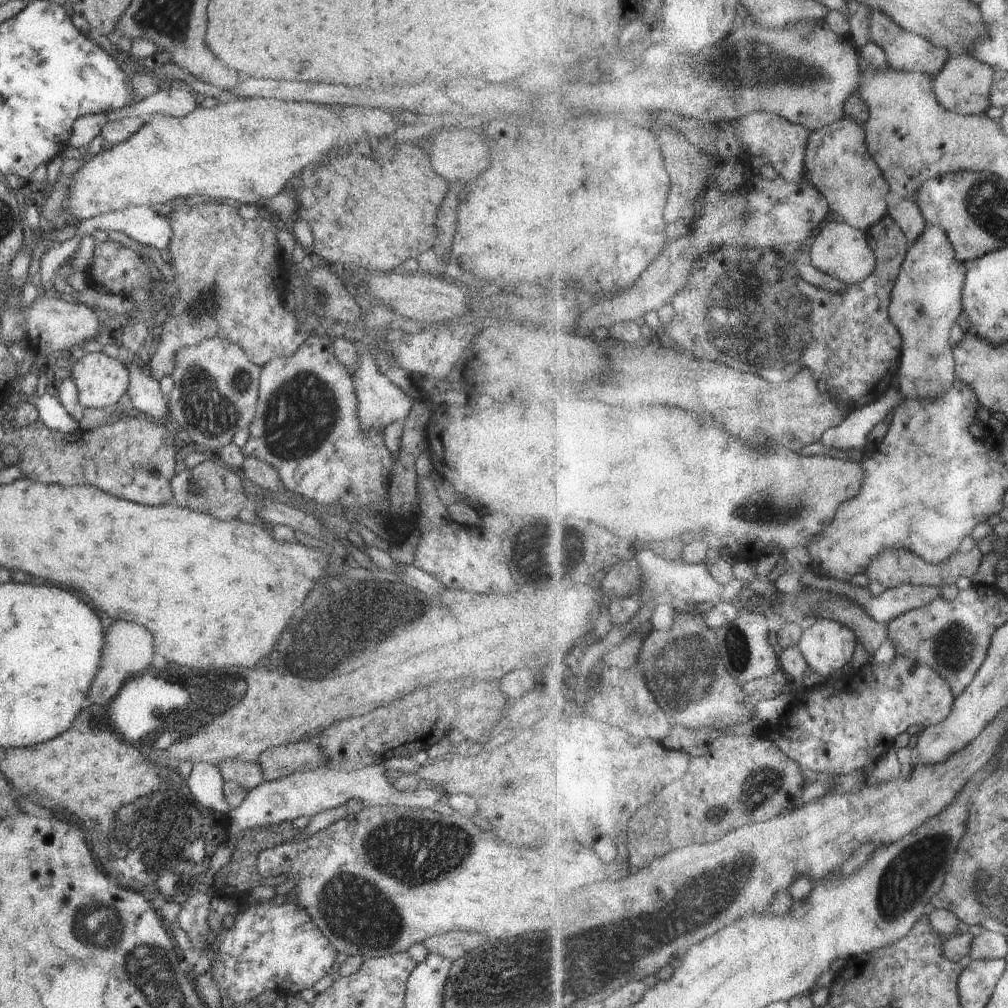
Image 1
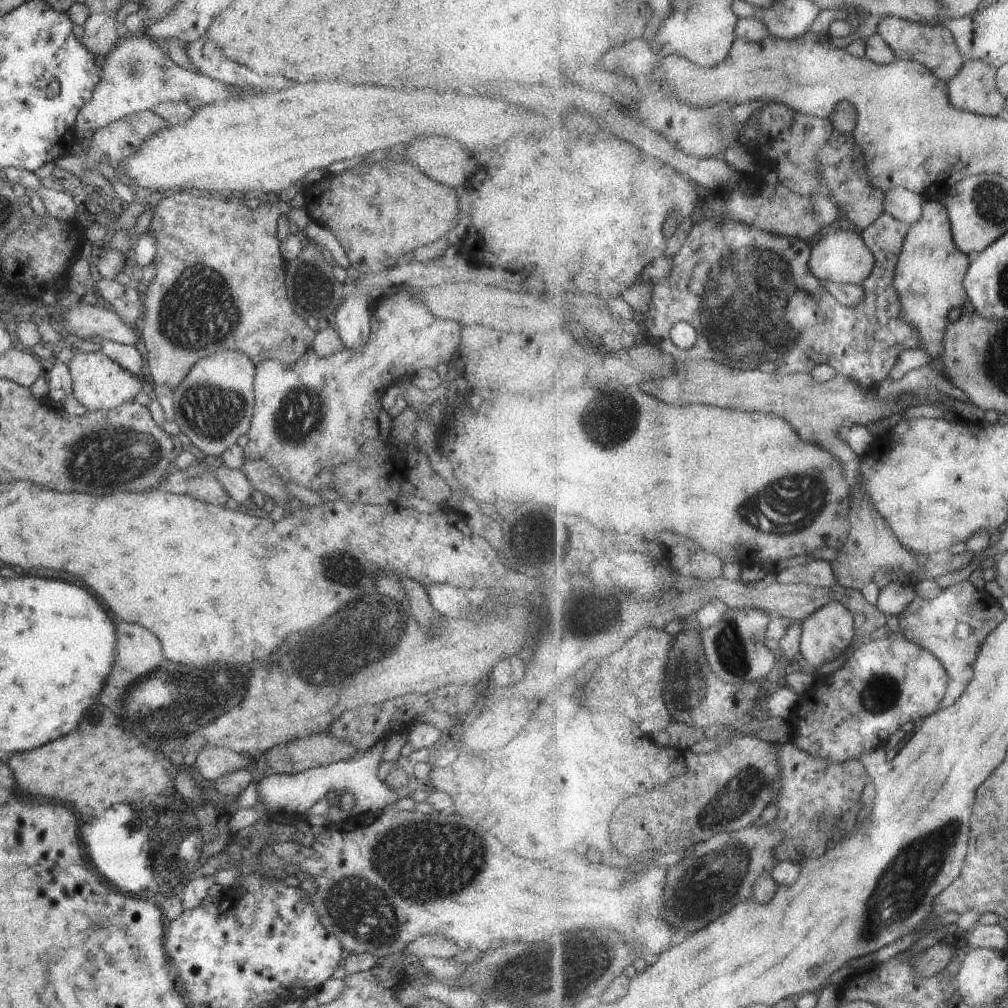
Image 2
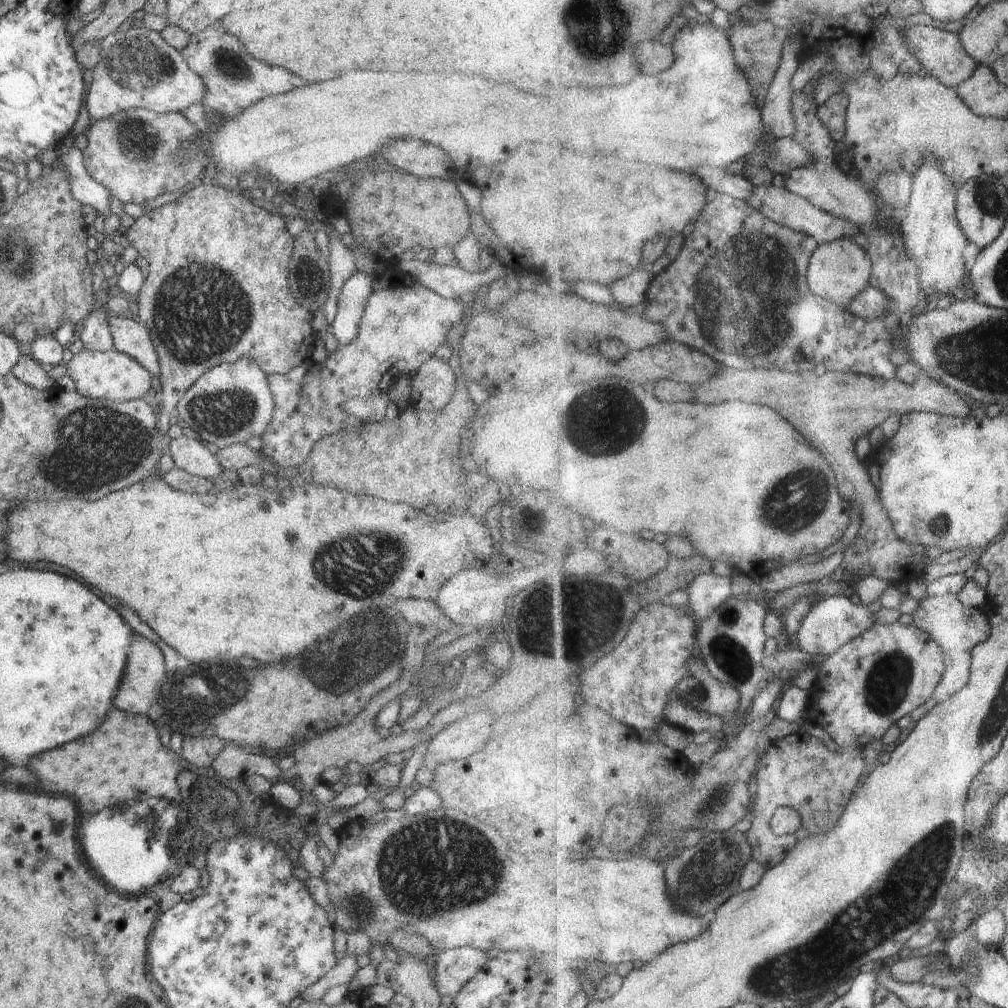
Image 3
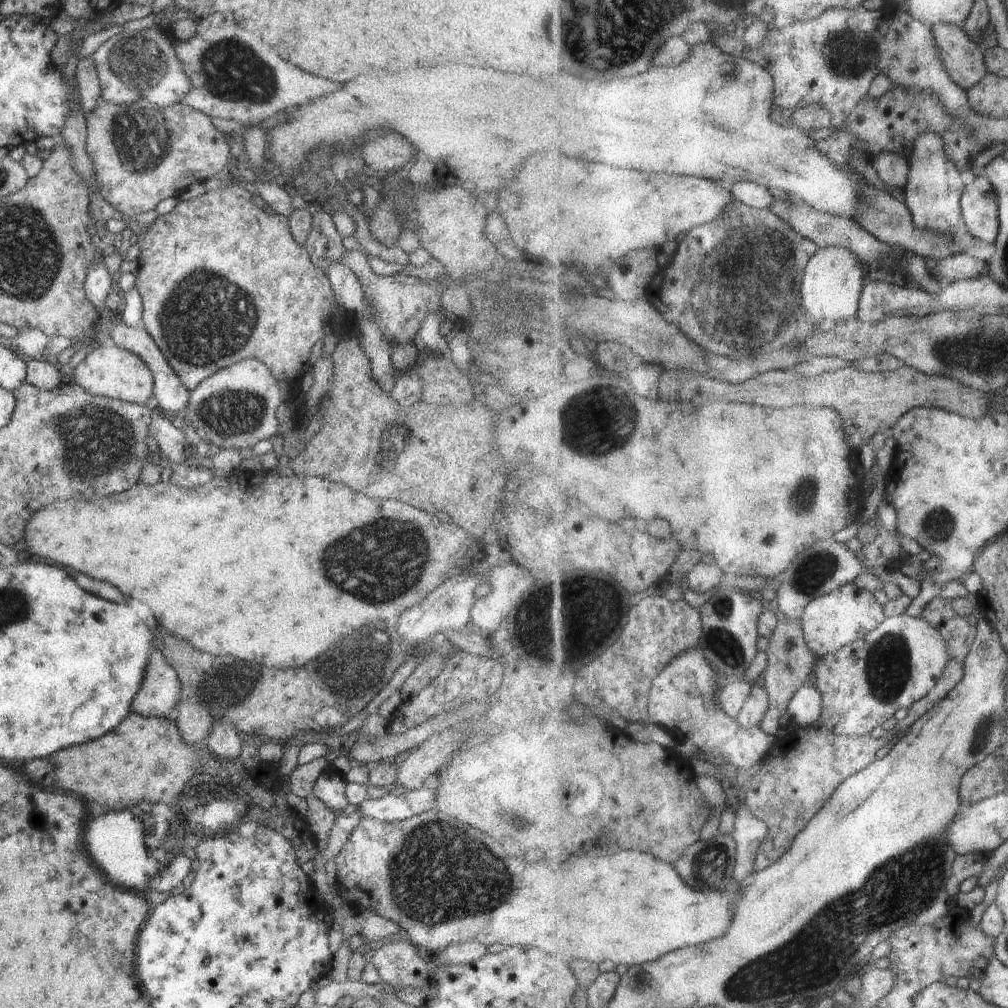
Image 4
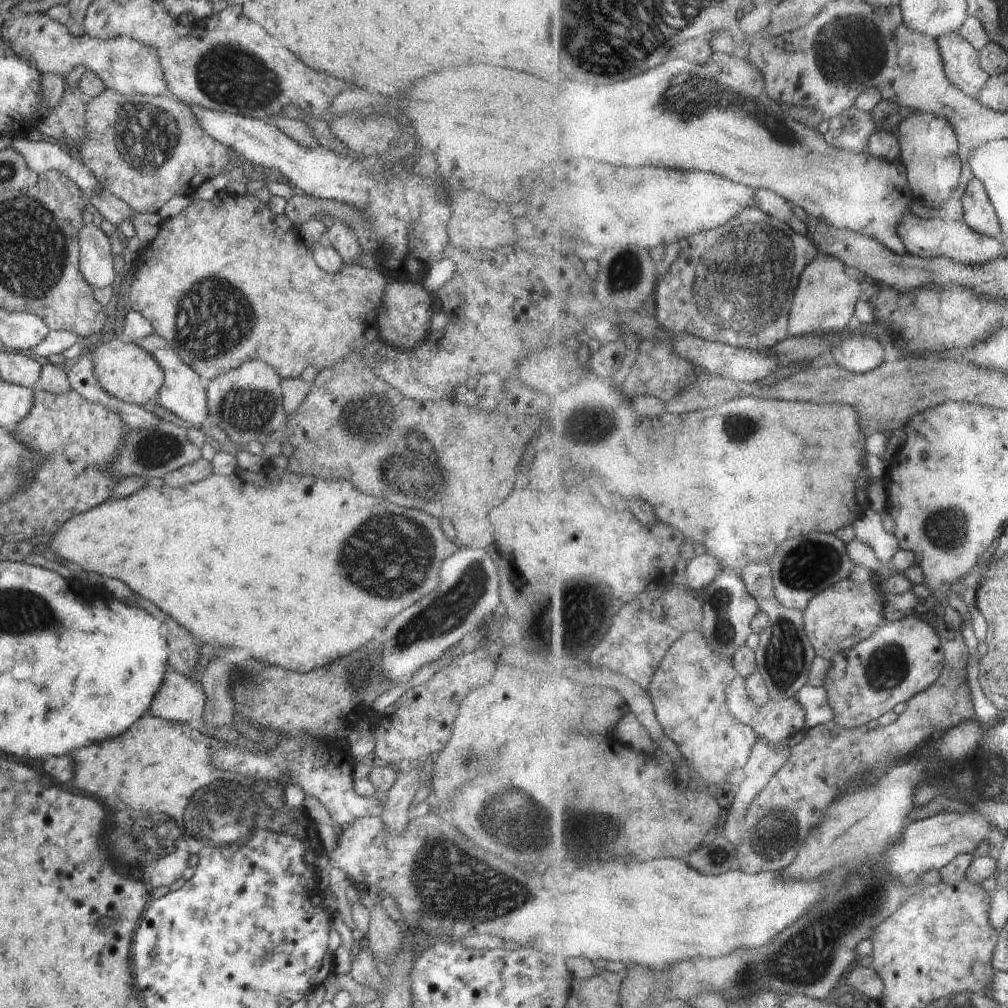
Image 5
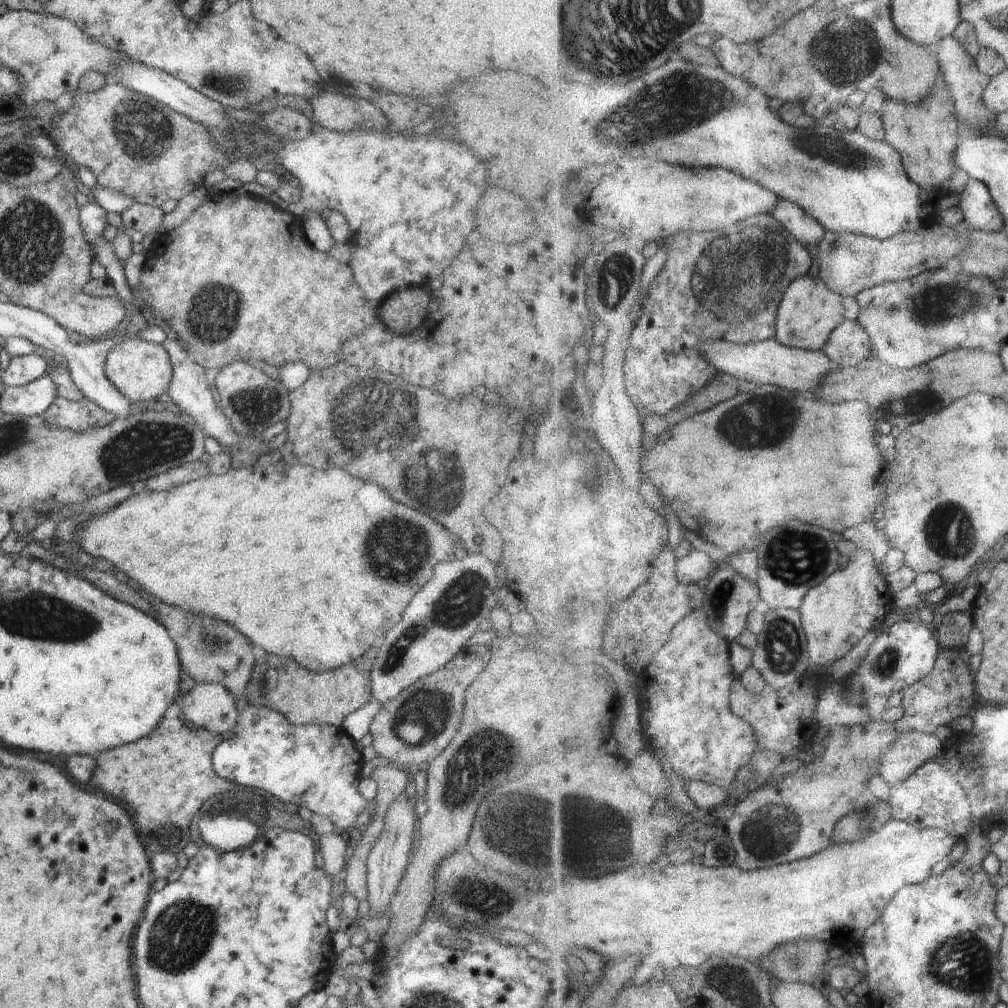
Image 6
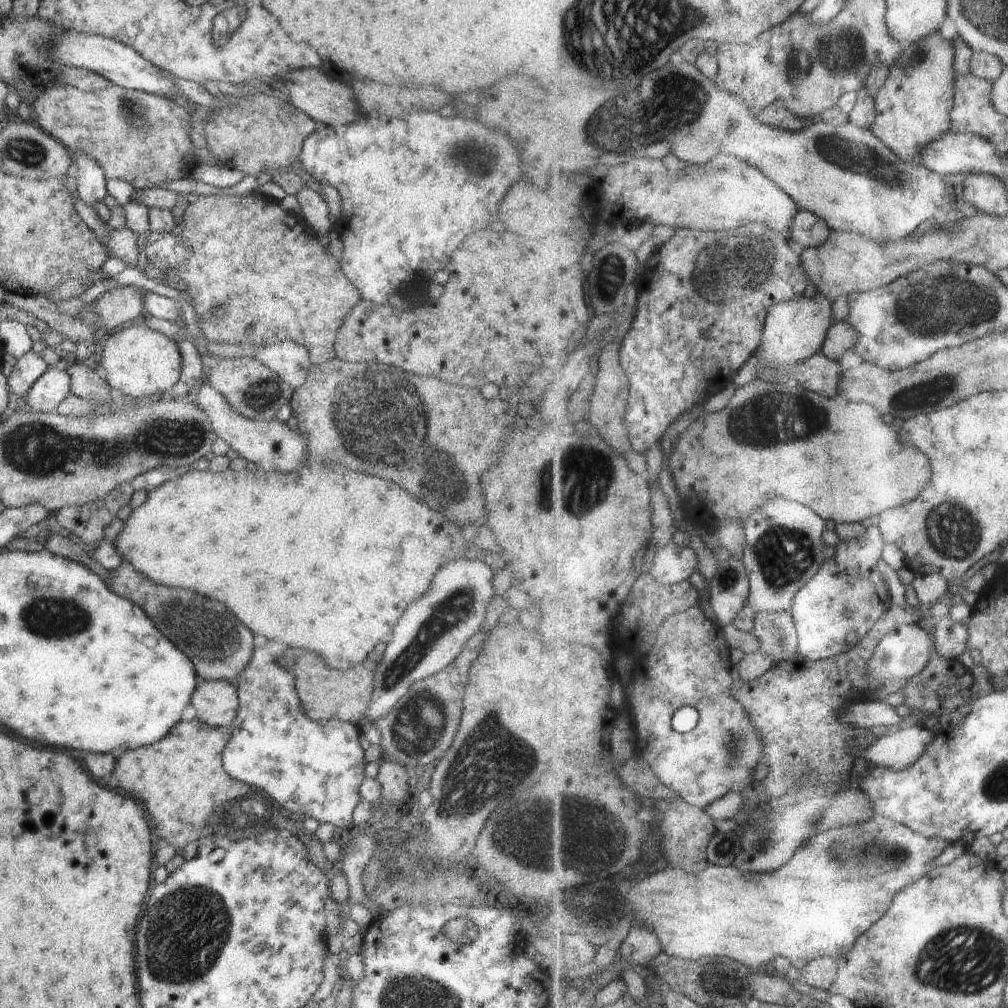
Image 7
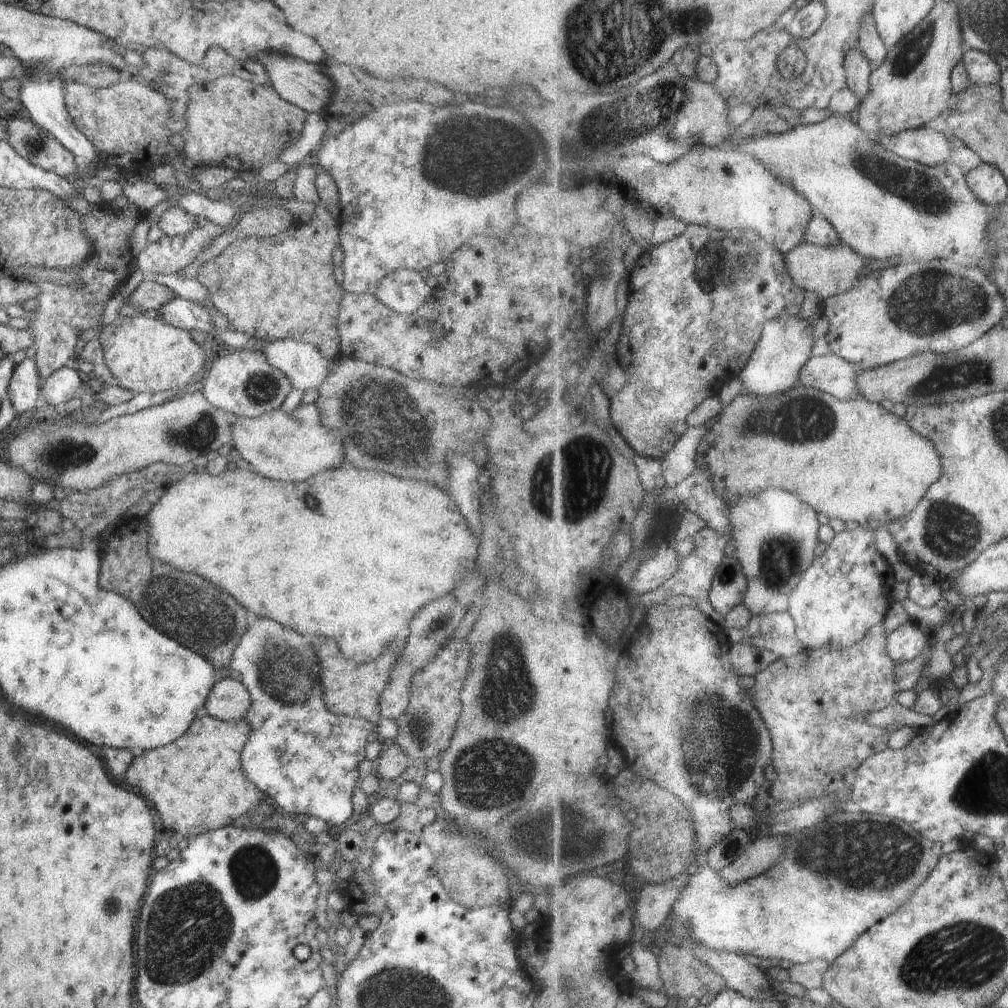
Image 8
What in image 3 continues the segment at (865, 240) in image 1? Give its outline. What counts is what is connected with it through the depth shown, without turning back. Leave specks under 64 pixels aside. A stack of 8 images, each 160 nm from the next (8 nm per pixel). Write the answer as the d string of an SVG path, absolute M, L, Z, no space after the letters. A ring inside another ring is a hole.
M853 238L831 240L829 243L819 243L817 252L809 266L809 285L815 293L825 299L833 300L843 308L857 298L870 285L873 278L873 260L869 251L864 250Z

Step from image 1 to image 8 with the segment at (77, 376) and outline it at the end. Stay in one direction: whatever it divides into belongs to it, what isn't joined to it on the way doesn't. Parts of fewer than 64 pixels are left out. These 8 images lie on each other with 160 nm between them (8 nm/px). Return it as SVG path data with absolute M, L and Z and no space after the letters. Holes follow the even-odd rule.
M138 314L133 317L119 316L105 327L99 336L105 365L118 381L118 385L140 393L168 392L202 380L204 350L192 340L189 331L166 324L153 314Z

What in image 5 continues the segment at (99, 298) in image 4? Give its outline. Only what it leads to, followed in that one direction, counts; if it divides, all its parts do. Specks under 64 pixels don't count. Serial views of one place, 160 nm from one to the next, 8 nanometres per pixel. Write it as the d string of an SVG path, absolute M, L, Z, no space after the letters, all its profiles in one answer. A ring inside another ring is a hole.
M83 225L79 235L80 272L94 289L115 286L119 281L114 270L110 242L96 225Z

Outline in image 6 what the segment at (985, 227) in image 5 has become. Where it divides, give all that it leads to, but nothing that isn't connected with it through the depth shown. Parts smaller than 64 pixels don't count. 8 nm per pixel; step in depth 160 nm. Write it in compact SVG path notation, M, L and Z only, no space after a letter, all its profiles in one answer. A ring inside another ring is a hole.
M970 178L963 194L960 206L965 219L972 222L974 228L986 232L1006 230L1006 218L1002 214L1002 208L998 206L990 188L984 182Z

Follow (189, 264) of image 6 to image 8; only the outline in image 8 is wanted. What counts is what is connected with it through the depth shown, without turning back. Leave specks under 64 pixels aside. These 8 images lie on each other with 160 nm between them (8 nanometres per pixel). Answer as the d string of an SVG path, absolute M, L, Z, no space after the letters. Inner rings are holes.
M322 202L316 204L317 213L313 216L313 219L308 225L303 225L301 222L292 222L292 224L273 237L262 238L244 238L242 236L236 236L233 241L223 252L217 257L210 258L209 261L200 261L200 266L197 270L196 280L208 291L209 300L214 309L218 310L219 314L223 314L228 322L228 330L244 332L244 334L250 334L254 338L260 338L265 342L275 341L278 339L294 339L295 341L310 343L314 345L327 359L333 360L340 355L339 352L339 334L337 331L337 318L343 301L345 291L343 286L336 281L333 274L333 262L332 262L332 250L339 244L339 224L336 216L336 212L328 210Z

